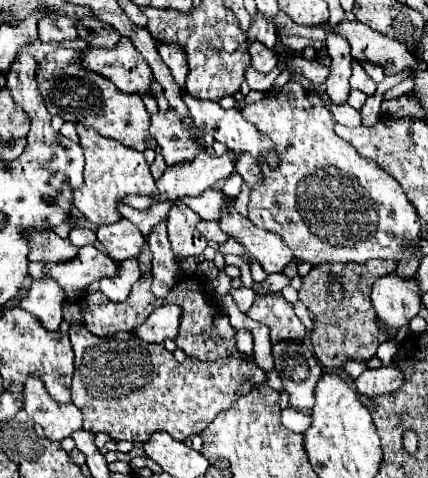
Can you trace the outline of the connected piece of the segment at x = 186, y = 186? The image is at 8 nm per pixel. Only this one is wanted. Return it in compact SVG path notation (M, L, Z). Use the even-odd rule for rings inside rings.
M226 149L226 153L224 155L206 155L206 153L198 153L196 157L194 157L194 161L190 161L190 163L186 163L186 167L168 167L166 171L164 171L164 175L156 181L158 183L158 189L160 189L160 193L158 193L158 197L156 199L144 199L144 197L130 197L128 201L126 201L126 205L130 205L130 207L136 207L136 209L146 209L146 207L150 207L152 203L156 203L156 201L166 201L166 199L178 199L178 197L182 197L182 195L192 195L192 197L196 197L196 195L202 195L206 189L210 189L210 187L214 187L216 183L220 183L222 179L228 179L232 173L234 173L234 165L236 165L236 153L232 151L232 149Z

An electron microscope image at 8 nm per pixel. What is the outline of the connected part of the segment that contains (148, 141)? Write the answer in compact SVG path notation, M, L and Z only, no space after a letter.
M56 49L38 65L36 81L50 115L60 115L64 121L72 121L86 129L96 129L102 137L112 137L136 151L144 151L148 147L154 149L154 137L148 133L150 113L146 111L144 101L138 99L138 95L122 95L110 79L96 71L78 69L78 65L82 65L80 51L74 49Z

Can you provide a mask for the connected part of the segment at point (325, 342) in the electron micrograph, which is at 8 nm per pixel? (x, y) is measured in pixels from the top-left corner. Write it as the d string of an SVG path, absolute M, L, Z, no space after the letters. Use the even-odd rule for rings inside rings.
M370 259L366 263L336 263L334 267L314 267L304 279L302 289L298 291L300 301L310 309L310 317L314 319L314 331L310 333L314 355L326 369L336 369L348 359L352 361L368 361L376 355L376 349L382 341L392 339L392 335L386 335L382 327L378 327L378 321L374 319L374 307L370 303L372 285L376 279L390 275L396 271L396 263L382 261L382 259ZM324 273L334 273L342 277L344 281L344 299L334 301L324 291Z

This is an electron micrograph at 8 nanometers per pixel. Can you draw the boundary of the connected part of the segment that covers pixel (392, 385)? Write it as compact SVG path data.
M394 365L378 367L378 369L366 369L358 379L356 379L356 389L360 395L366 397L380 397L380 395L390 395L396 389L400 389L404 383L402 373Z

